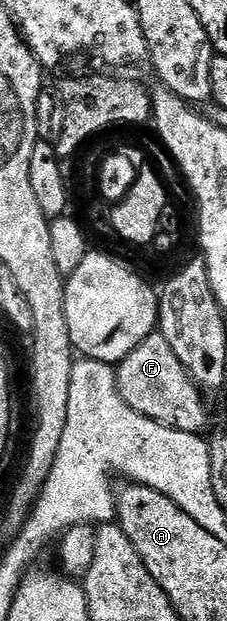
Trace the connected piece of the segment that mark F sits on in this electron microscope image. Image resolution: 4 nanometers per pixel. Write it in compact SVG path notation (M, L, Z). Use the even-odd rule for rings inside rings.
M159 331L143 339L127 359L120 361L116 370L117 386L127 407L139 411L139 415L188 433L204 434L210 428L209 413L205 410L206 394L190 379L183 363L179 363L175 351L171 351Z

